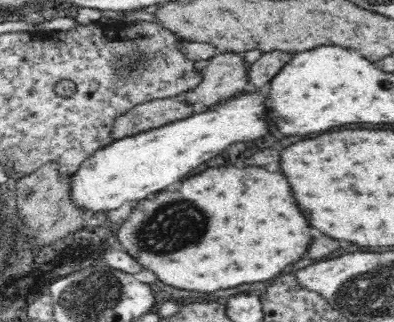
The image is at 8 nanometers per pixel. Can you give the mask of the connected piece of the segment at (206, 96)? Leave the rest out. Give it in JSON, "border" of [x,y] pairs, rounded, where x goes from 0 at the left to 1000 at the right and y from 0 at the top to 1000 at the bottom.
{"border":[[[558,161],[541,183],[500,189],[515,245],[472,304],[503,332],[551,323],[632,264],[632,211],[632,193],[612,161]]]}

